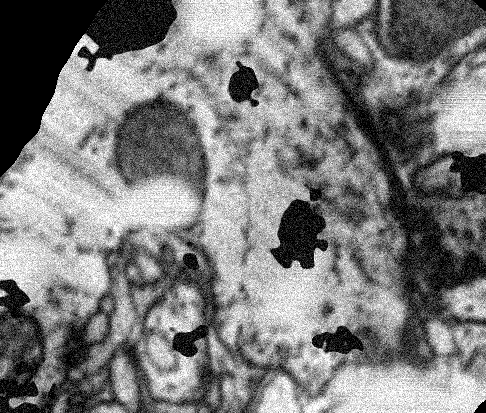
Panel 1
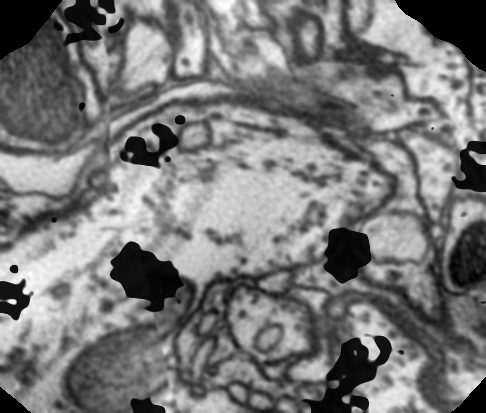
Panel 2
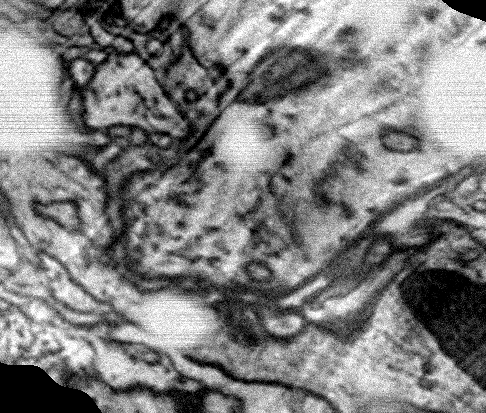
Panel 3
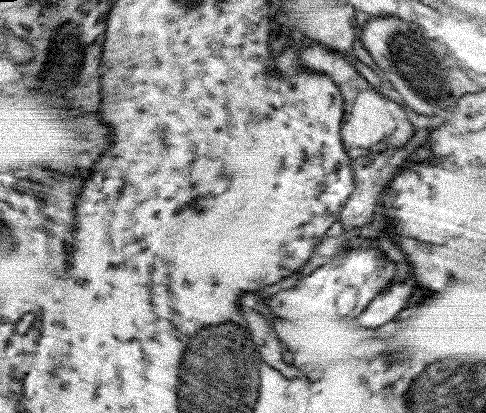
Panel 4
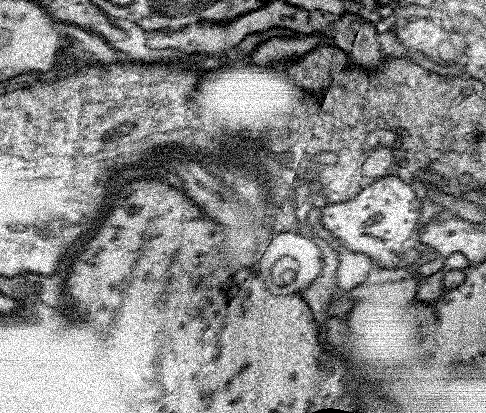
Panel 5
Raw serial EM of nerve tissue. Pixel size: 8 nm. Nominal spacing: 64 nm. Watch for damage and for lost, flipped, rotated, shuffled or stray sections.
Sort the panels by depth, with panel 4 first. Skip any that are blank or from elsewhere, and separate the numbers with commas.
4, 1, 2, 3, 5

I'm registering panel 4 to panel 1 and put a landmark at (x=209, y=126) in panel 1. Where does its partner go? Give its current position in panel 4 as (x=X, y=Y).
(x=168, y=356)

